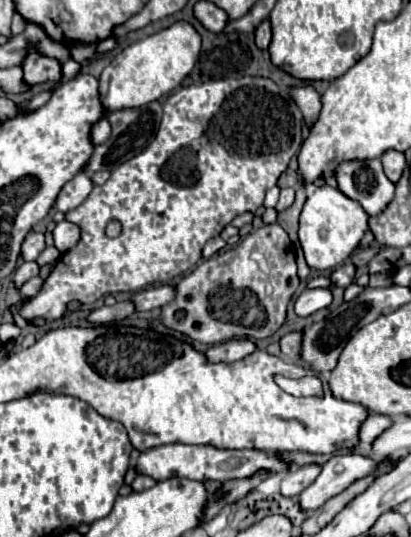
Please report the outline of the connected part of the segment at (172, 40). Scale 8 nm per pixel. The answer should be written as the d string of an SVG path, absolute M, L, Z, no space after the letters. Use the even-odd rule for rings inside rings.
M175 22L169 28L147 36L135 44L129 44L117 52L111 64L101 72L99 78L99 96L103 106L111 110L119 108L137 108L159 100L161 96L175 90L185 76L193 70L201 52L201 36L189 22Z

